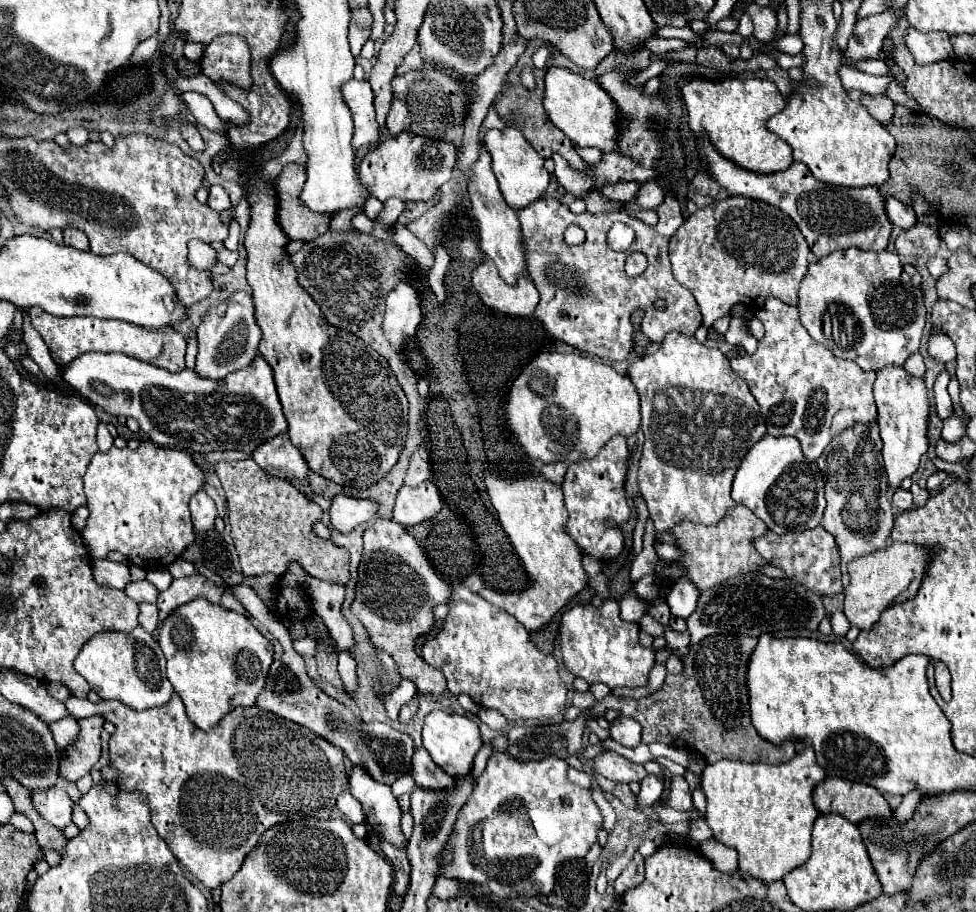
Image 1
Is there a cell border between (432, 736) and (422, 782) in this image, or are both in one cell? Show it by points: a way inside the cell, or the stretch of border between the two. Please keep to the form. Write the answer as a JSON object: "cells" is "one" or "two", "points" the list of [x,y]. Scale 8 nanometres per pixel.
{"cells":"two","points":[[423,747],[431,755],[431,758],[435,761],[435,764],[437,766],[440,766],[447,774],[450,774],[451,776],[455,777]]}

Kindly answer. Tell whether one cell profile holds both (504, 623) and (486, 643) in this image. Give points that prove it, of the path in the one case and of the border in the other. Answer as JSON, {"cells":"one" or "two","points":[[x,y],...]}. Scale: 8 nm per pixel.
{"cells":"one","points":[[483,637]]}

